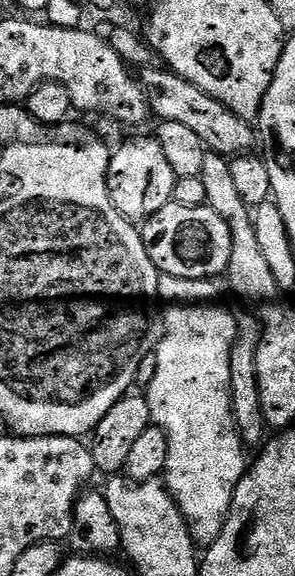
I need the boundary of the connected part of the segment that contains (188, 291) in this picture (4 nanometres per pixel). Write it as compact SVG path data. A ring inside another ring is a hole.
M161 276L159 294L165 303L163 335L161 343L155 349L155 378L151 378L147 389L153 424L162 428L169 439L163 483L179 510L185 515L189 529L193 531L194 540L201 546L214 544L221 537L221 531L233 505L235 486L239 486L247 471L247 448L237 430L237 423L233 420L231 398L231 350L237 337L237 323L233 312L225 309L223 305L201 304L216 294L215 285L213 282Z

